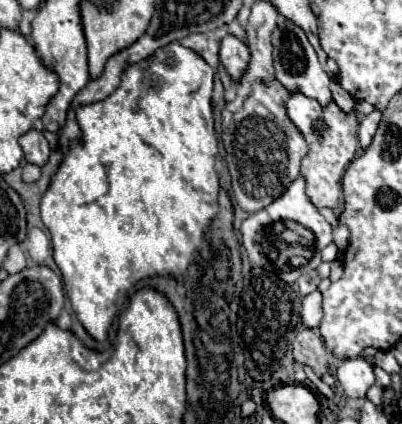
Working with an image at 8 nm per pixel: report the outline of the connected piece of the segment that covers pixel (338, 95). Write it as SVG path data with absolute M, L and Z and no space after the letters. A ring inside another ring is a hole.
M334 81L332 85L330 85L330 89L332 89L332 99L336 101L336 105L344 111L344 113L354 113L354 109L356 109L356 101Z

